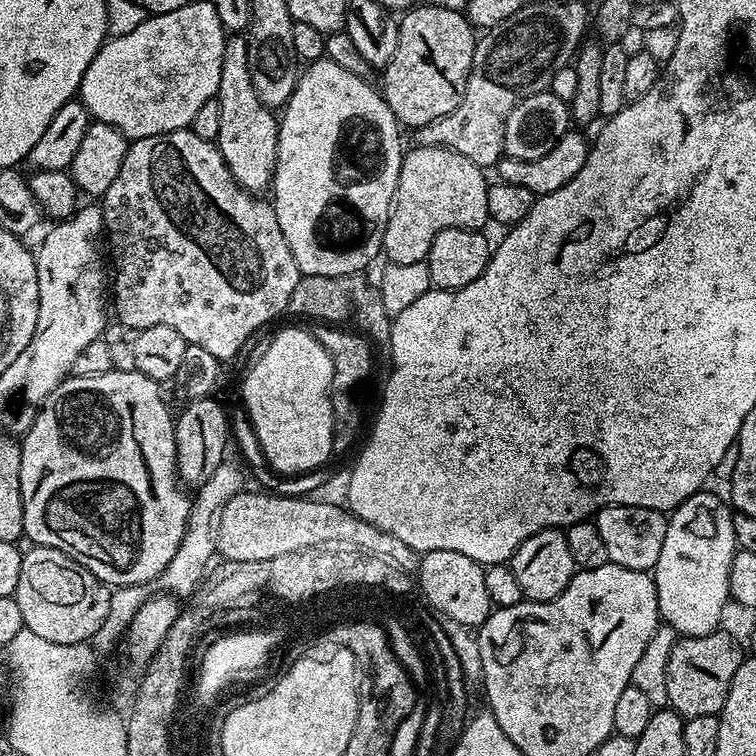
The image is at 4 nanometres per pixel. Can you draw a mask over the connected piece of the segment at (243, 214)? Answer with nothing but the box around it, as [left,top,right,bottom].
[102,128,302,362]

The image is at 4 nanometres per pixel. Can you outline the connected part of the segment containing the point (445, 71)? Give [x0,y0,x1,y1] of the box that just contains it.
[382,2,478,130]

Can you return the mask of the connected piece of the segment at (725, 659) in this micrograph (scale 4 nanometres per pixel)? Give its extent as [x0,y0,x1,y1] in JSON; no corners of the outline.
[666,630,745,716]

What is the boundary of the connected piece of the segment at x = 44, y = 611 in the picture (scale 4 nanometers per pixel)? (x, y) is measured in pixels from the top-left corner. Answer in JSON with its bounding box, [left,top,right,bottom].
[15,546,112,644]

